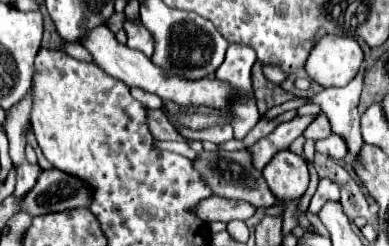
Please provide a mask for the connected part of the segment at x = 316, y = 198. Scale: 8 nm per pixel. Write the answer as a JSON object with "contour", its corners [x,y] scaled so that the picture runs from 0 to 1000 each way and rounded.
{"contour":[[[823,732],[817,740],[817,764],[797,813],[797,837],[792,854],[802,870],[817,870],[823,846],[838,829],[838,821],[869,821],[874,813],[874,764],[853,740],[853,732]]]}

